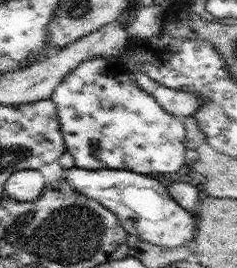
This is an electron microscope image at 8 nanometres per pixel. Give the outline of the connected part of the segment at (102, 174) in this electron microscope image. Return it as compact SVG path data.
M73 166L64 169L66 179L77 191L108 208L128 234L165 248L194 245L198 221L173 199L167 186L156 178L124 169L83 169Z

